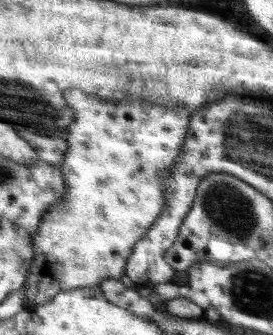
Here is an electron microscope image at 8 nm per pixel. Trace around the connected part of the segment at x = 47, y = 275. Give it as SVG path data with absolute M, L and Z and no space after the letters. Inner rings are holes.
M80 89L67 90L65 96L67 103L77 112L65 137L69 149L63 163L57 165L66 178L67 191L63 199L43 215L37 233L32 234L35 258L26 287L21 287L26 293L23 307L27 311L42 306L63 292L98 287L103 279L121 279L134 247L166 209L167 176L174 169L179 154L183 154L190 129L191 119L185 107L153 104L151 127L151 117L145 111L145 103L139 103L139 100L122 100L115 105Z

